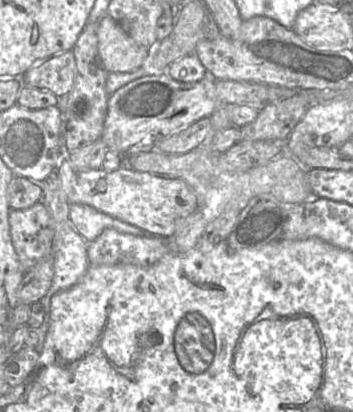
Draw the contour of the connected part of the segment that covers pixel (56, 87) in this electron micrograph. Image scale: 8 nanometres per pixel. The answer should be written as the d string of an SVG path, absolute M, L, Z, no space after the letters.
M72 50L55 55L35 65L24 78L29 87L53 93L58 98L73 88L76 61Z

